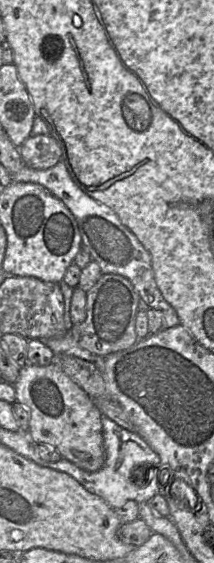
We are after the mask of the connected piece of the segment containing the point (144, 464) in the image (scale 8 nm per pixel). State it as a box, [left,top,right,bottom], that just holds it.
[38,416,160,509]

